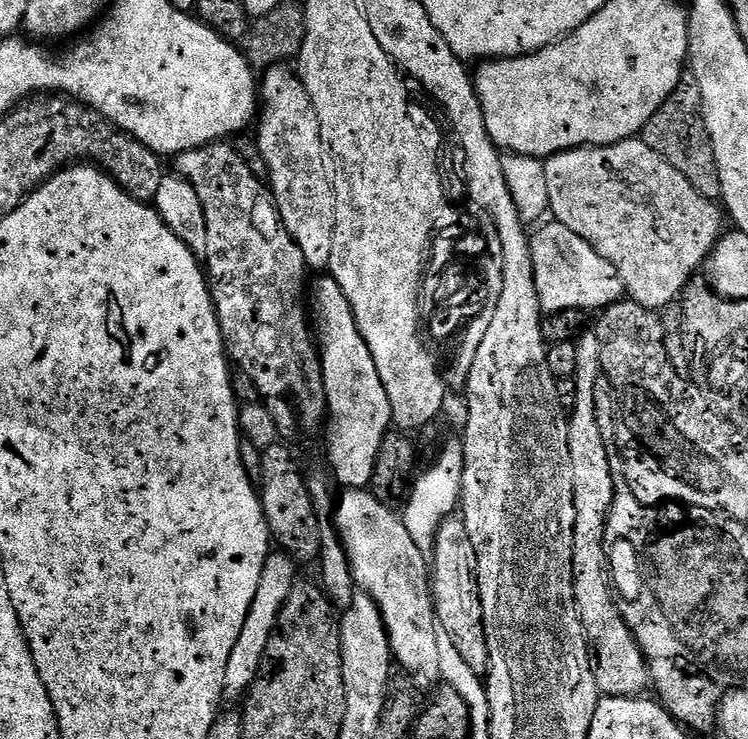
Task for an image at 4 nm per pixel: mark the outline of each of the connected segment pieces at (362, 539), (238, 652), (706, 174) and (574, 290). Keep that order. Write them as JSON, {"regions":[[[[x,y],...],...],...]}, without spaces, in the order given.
{"regions":[[[[344,490],[339,493],[338,499],[334,504],[334,523],[336,526],[336,533],[340,536],[342,546],[346,550],[348,555],[348,561],[350,562],[350,570],[352,571],[352,577],[356,583],[357,589],[361,592],[365,592],[370,598],[374,598],[374,602],[378,606],[378,610],[382,614],[384,619],[384,629],[388,631],[388,641],[392,647],[392,654],[397,665],[400,664],[405,673],[411,676],[417,684],[421,686],[427,686],[427,684],[435,685],[440,680],[440,671],[438,670],[438,647],[437,647],[437,635],[435,633],[435,626],[438,623],[436,616],[436,606],[432,596],[433,581],[430,579],[430,562],[422,550],[418,550],[417,543],[410,538],[409,531],[406,530],[406,526],[403,525],[401,517],[395,512],[391,512],[392,508],[387,503],[379,501],[371,491],[368,490]]],[[[283,550],[273,551],[266,558],[262,566],[262,578],[258,578],[258,590],[254,590],[254,602],[250,602],[246,622],[242,622],[242,634],[238,634],[238,642],[234,642],[234,650],[230,650],[230,662],[226,662],[225,701],[239,701],[247,697],[248,689],[260,675],[262,658],[266,654],[266,646],[272,641],[282,606],[290,596],[292,587],[298,583],[296,571],[296,561]]],[[[682,82],[672,91],[670,98],[662,102],[654,118],[646,122],[642,138],[646,146],[650,146],[650,150],[666,158],[666,162],[670,162],[670,166],[674,166],[674,170],[678,170],[678,174],[682,174],[682,178],[686,178],[690,186],[698,190],[698,194],[711,200],[720,200],[720,175],[714,162],[714,150],[704,121],[702,94],[696,83]]],[[[555,222],[543,224],[530,236],[534,286],[541,313],[576,312],[580,308],[603,310],[625,299],[624,283],[618,270],[614,270],[614,266],[586,242],[586,238],[578,238],[574,230]]]]}

